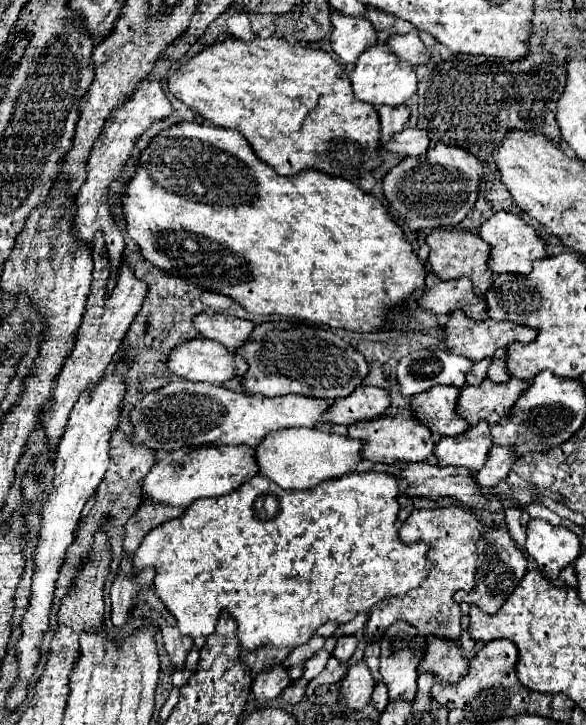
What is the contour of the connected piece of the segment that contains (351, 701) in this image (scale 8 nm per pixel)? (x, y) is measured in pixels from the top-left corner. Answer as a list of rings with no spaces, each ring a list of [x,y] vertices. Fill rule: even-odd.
[[[364,661],[350,665],[350,669],[346,671],[346,677],[342,679],[340,703],[348,709],[364,707],[370,701],[374,685],[376,685],[376,681]]]

